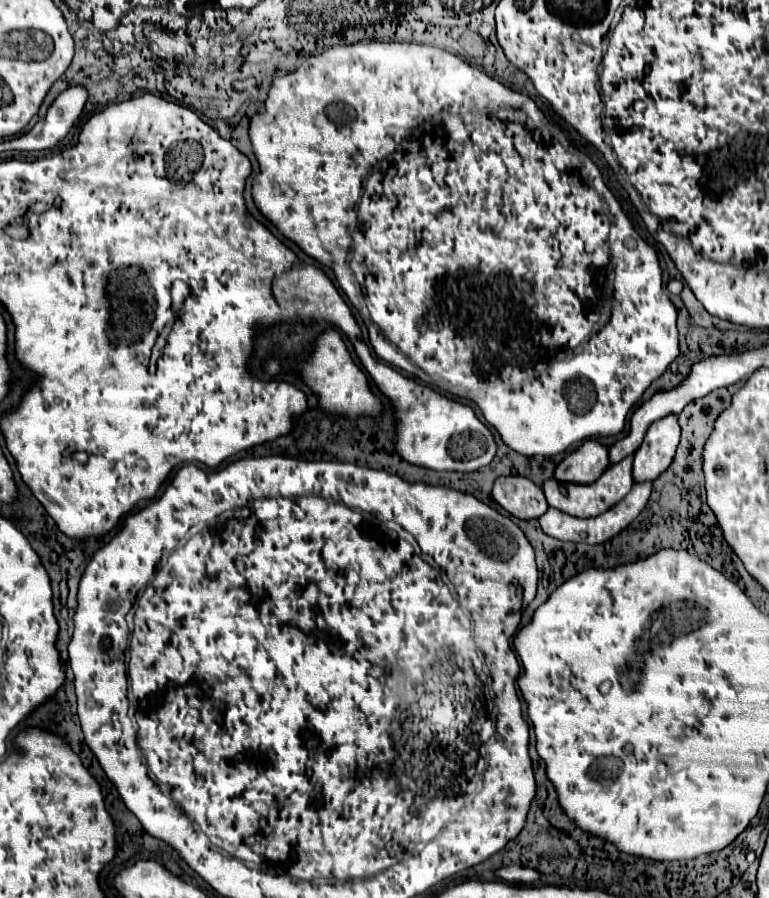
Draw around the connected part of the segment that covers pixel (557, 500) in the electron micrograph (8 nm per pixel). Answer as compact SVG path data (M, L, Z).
M627 456L623 462L607 468L603 472L603 476L589 484L589 486L579 486L579 484L563 484L563 482L555 482L553 478L547 480L543 484L543 492L545 492L545 498L547 498L547 504L551 508L557 508L557 510L563 510L565 514L569 516L575 516L575 518L595 518L599 514L603 514L605 510L613 508L619 500L625 498L625 494L631 490L633 486L633 476L631 476L631 466L633 466L633 456Z

